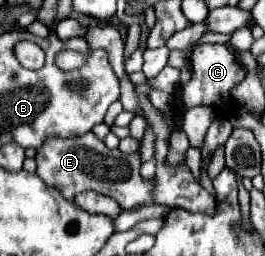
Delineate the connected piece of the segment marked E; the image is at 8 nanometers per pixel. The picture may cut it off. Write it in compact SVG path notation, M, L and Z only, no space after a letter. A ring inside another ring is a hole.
M87 132L77 138L49 138L35 156L37 176L47 184L57 188L67 200L73 200L83 190L95 190L99 194L107 194L115 198L125 210L133 210L137 206L149 204L153 198L153 182L141 176L141 150L129 156L121 154L121 150L109 150L93 132Z

